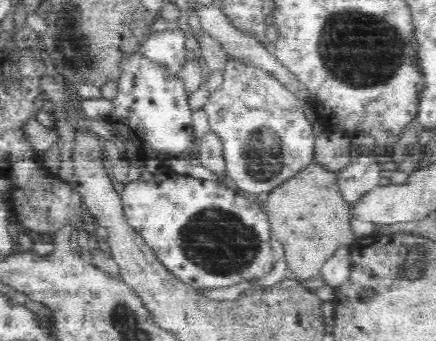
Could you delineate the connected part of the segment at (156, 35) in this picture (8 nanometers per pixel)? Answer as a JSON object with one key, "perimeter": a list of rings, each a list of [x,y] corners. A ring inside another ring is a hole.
{"perimeter":[[[169,29],[150,33],[141,48],[151,60],[165,64],[175,74],[185,60],[185,30]]]}

